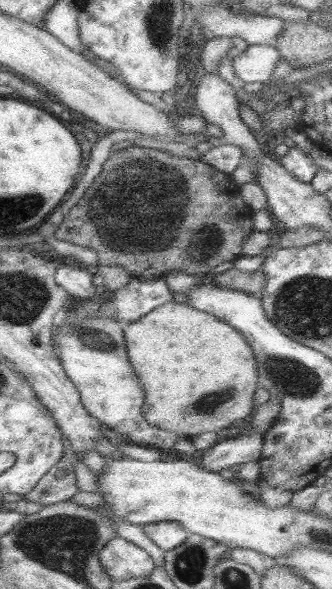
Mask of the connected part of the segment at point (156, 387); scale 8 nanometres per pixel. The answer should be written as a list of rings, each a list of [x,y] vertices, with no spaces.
[[[170,301],[164,303],[159,307],[149,311],[145,315],[139,317],[131,323],[122,326],[122,334],[124,339],[124,347],[126,348],[127,359],[133,373],[141,386],[143,392],[143,403],[140,407],[141,415],[143,419],[153,427],[161,429],[165,432],[175,433],[179,438],[190,438],[191,436],[205,433],[205,431],[217,432],[220,429],[229,428],[233,421],[237,419],[243,419],[253,413],[255,404],[251,398],[253,392],[257,389],[257,374],[256,374],[256,363],[251,354],[251,345],[249,345],[243,336],[230,325],[220,322],[216,317],[197,311],[195,308],[184,303],[176,303]]]

